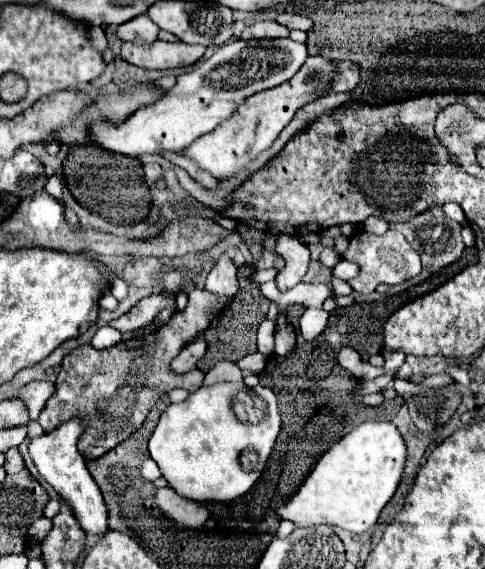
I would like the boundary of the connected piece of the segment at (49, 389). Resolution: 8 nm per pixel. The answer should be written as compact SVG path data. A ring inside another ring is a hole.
M33 381L33 383L25 385L17 397L25 401L31 419L37 421L41 409L45 407L45 403L53 395L53 391L55 391L55 387L49 381Z

